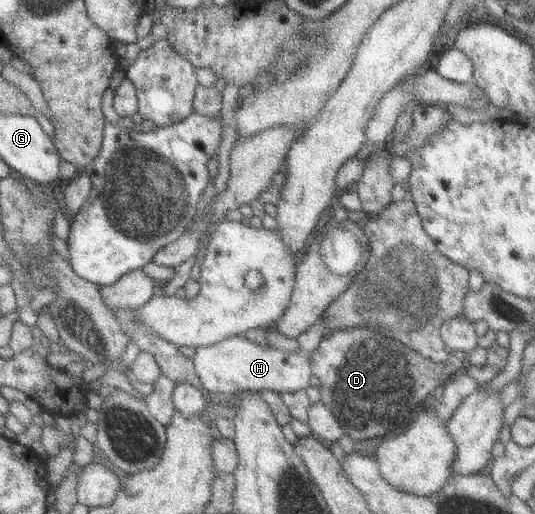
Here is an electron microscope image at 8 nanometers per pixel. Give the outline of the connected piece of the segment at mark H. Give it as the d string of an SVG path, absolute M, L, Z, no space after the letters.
M244 336L229 337L221 343L215 343L211 347L199 347L192 351L193 364L197 375L199 376L202 388L213 394L224 393L227 395L238 394L243 391L255 392L277 392L282 393L295 393L305 390L311 385L311 377L313 377L313 363L312 359L307 359L307 355L299 351L297 353L288 353L267 347L259 347L257 343L249 341Z

